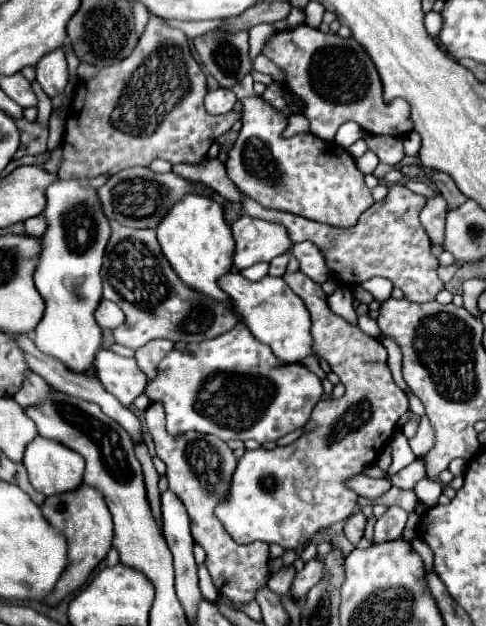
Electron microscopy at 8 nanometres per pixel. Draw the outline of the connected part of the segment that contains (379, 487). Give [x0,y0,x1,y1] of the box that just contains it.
[347,475,392,499]

